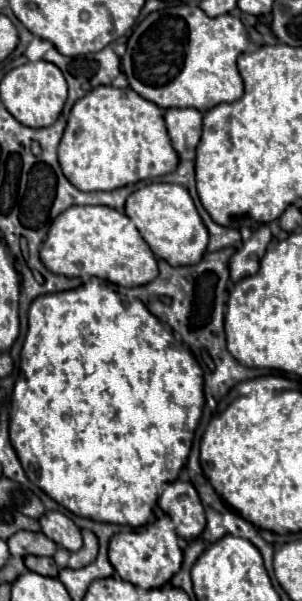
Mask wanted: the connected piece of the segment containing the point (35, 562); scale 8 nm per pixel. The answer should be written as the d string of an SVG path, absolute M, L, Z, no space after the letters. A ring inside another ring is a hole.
M28 555L28 557L24 557L24 563L30 571L40 573L40 575L48 575L48 577L58 577L58 571L60 571L60 567L54 563L52 557Z

